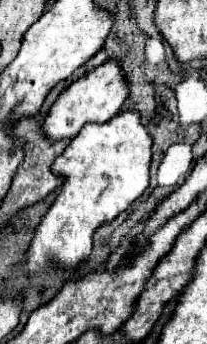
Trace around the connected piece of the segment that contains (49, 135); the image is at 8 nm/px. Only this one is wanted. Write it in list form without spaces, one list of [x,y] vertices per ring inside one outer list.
[[[116,61],[102,63],[100,67],[96,67],[94,71],[90,71],[88,75],[84,75],[82,79],[78,79],[76,83],[64,89],[64,93],[50,107],[46,119],[40,125],[40,131],[48,141],[70,141],[80,133],[80,129],[86,123],[110,121],[120,111],[126,97],[128,97],[128,89],[118,63]]]

